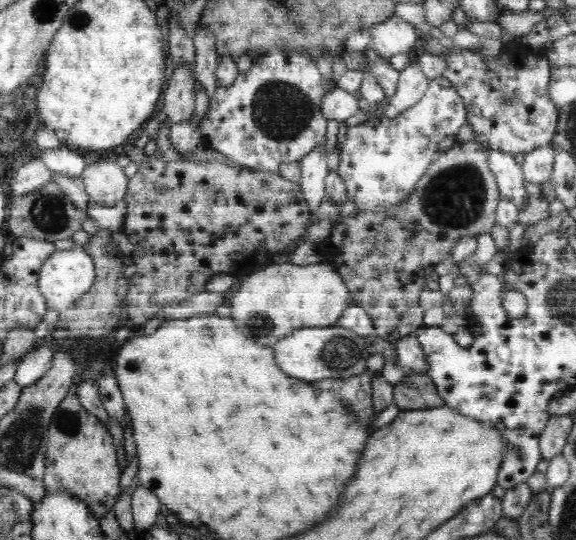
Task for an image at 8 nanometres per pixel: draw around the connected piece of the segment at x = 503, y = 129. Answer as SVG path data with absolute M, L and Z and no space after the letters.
M515 39L508 42L495 59L485 61L479 47L451 55L449 69L443 76L460 95L473 138L489 150L515 156L553 141L559 113L548 94L551 71L545 55Z

